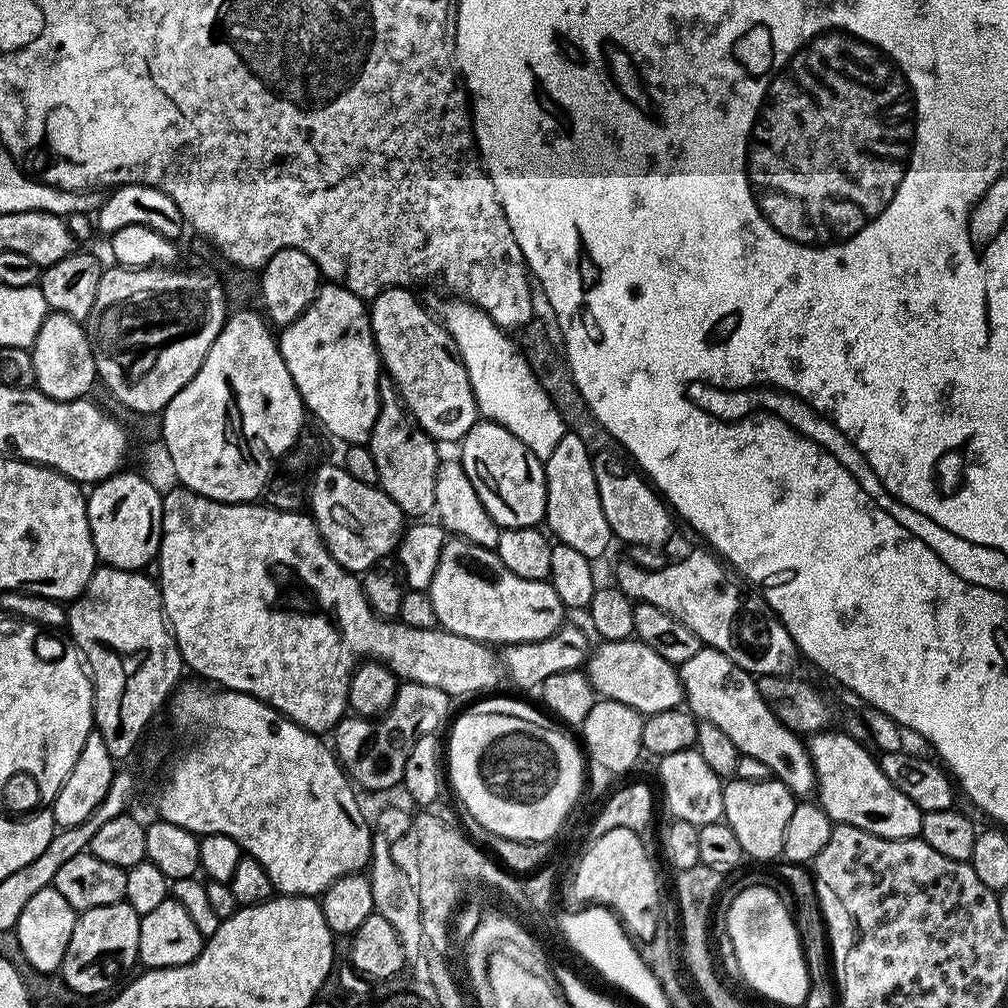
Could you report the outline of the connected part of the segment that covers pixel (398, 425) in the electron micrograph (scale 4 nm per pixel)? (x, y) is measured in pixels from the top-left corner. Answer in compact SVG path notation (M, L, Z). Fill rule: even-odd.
M387 378L380 381L380 409L374 422L370 447L374 454L374 466L378 466L379 487L403 510L405 517L427 517L436 506L434 486L442 456L436 453L437 441L430 439L416 425L395 384Z

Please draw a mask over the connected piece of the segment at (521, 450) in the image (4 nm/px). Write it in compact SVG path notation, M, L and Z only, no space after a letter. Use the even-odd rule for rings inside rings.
M477 420L461 440L458 459L470 486L478 490L486 514L499 528L534 528L546 514L546 474L543 463L524 442L505 427L492 421Z

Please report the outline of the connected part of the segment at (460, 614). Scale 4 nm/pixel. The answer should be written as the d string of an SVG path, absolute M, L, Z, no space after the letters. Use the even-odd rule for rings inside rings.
M459 538L445 539L427 593L434 602L437 625L443 631L489 646L550 638L566 620L565 606L548 580L518 578L518 574L506 570L495 550Z

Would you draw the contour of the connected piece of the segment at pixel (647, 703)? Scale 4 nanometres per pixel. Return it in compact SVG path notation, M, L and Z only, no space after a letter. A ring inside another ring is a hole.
M638 639L605 640L591 649L586 675L597 697L622 702L644 716L681 707L685 703L684 687L677 665L671 664L658 650L650 650Z

